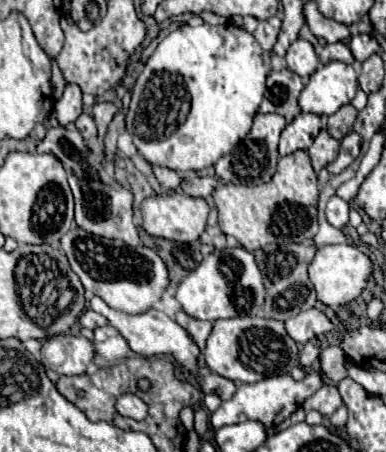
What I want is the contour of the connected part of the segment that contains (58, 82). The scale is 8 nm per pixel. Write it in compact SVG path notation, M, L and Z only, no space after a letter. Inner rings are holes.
M53 64L53 96L55 96L55 100L63 94L63 88L65 88L65 78L63 78L63 74L59 72L59 66L57 64Z

